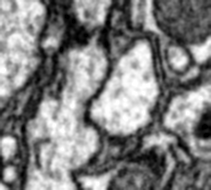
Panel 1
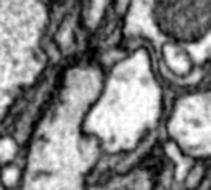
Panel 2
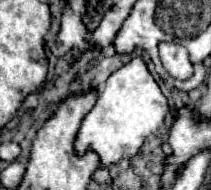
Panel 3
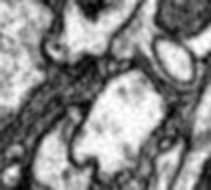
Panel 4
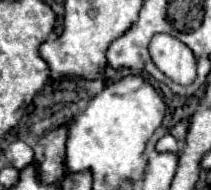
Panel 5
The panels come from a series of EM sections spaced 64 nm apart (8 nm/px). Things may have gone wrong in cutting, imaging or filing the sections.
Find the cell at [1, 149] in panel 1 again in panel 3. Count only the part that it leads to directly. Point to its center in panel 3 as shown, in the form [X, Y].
[9, 152]

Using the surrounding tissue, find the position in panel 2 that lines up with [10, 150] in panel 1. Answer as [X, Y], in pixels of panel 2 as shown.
[10, 150]

